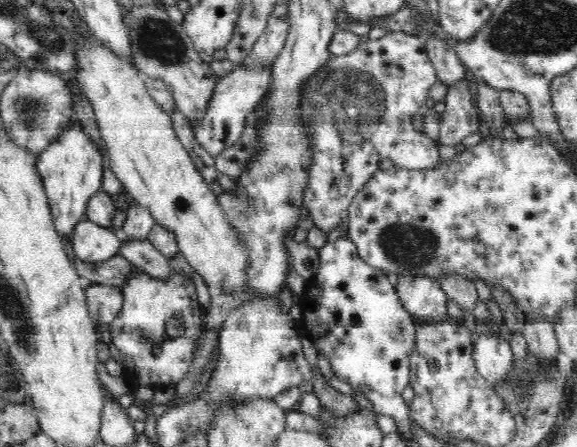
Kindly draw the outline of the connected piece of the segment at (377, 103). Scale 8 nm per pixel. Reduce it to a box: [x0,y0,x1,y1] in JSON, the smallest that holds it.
[302,32,442,237]

